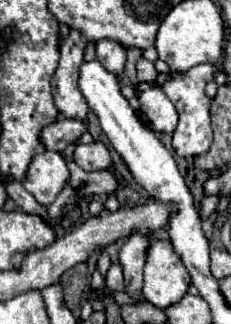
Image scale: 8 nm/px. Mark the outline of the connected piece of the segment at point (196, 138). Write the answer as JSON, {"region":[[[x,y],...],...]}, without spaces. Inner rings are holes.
{"region":[[[203,63],[195,65],[189,71],[171,71],[171,77],[161,85],[163,93],[171,99],[179,113],[179,125],[173,131],[173,149],[177,155],[185,159],[193,159],[197,155],[203,155],[209,151],[213,135],[211,135],[211,119],[209,119],[209,107],[211,99],[205,95],[205,85],[213,79],[213,65]]]}

